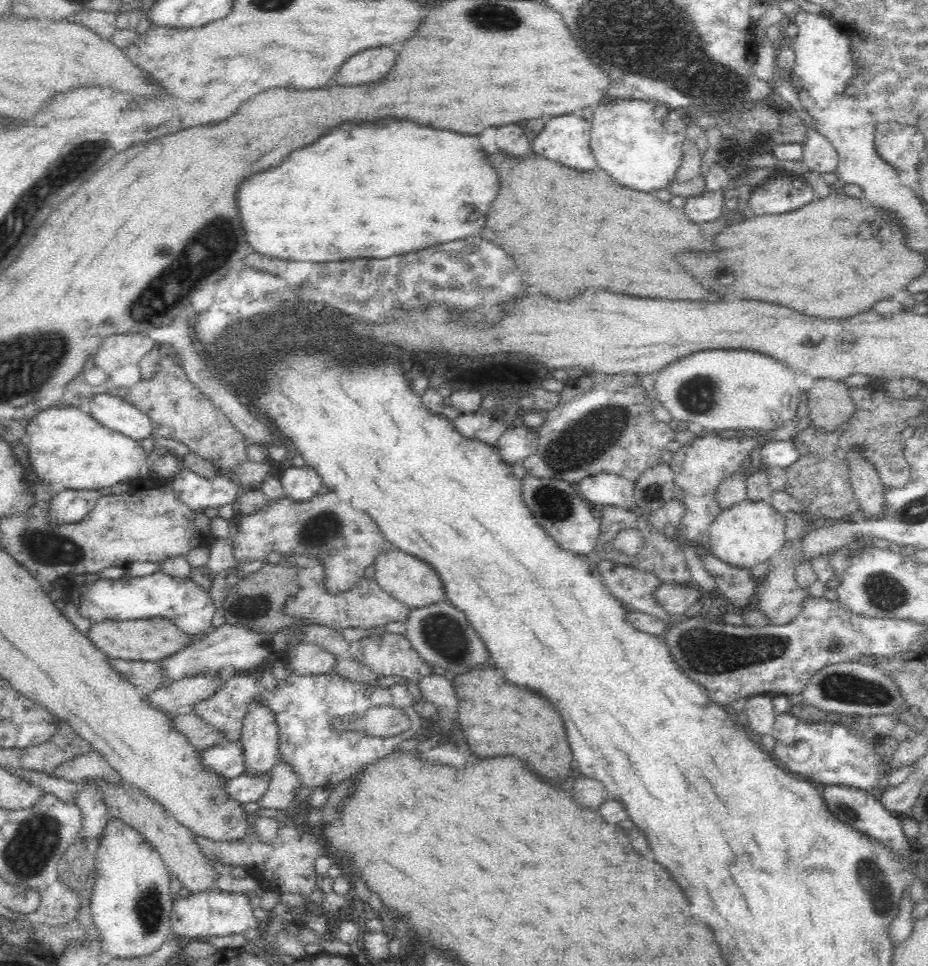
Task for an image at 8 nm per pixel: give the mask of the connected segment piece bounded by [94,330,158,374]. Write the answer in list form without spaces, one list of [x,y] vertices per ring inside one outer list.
[[[136,330],[122,332],[122,334],[110,334],[100,344],[94,364],[96,368],[102,368],[106,374],[112,374],[120,366],[126,366],[130,362],[142,362],[142,358],[154,346],[158,344],[152,342],[152,338]]]

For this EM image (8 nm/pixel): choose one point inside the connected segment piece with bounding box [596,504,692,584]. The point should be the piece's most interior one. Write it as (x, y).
(660, 555)

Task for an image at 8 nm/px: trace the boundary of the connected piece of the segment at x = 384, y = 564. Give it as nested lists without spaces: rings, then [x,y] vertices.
[[[390,550],[382,556],[378,556],[376,558],[376,580],[382,586],[382,590],[390,592],[396,600],[400,600],[400,604],[406,604],[412,610],[428,608],[428,606],[438,604],[438,602],[448,598],[446,586],[442,582],[442,576],[438,574],[438,570],[434,570],[432,564],[428,564],[428,562],[420,560],[418,556],[412,556],[408,552]]]

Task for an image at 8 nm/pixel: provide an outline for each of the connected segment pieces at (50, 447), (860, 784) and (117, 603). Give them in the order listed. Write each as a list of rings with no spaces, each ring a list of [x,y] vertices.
[[[78,404],[74,408],[48,408],[36,414],[26,430],[30,438],[30,462],[34,468],[36,478],[42,484],[58,484],[66,490],[102,490],[110,488],[114,484],[130,482],[134,478],[148,478],[150,476],[150,452],[140,446],[140,442],[130,440],[124,434],[112,432],[110,428],[104,428],[98,424],[92,416],[82,416],[78,410]]]
[[[792,712],[778,714],[774,718],[774,724],[770,728],[770,734],[776,740],[776,746],[772,750],[772,756],[794,776],[812,780],[816,784],[824,786],[848,786],[856,790],[868,790],[868,788],[880,788],[886,784],[888,768],[880,758],[874,758],[874,746],[868,742],[856,728],[844,726],[844,724],[832,724],[832,722],[820,722],[818,718],[796,718]]]
[[[154,572],[150,576],[122,576],[120,580],[104,580],[98,578],[96,582],[86,582],[80,588],[78,596],[78,612],[92,624],[100,622],[126,622],[138,618],[152,618],[162,616],[176,622],[186,634],[204,634],[212,628],[212,618],[216,614],[214,602],[210,592],[194,584],[194,580],[176,580],[166,572]]]

